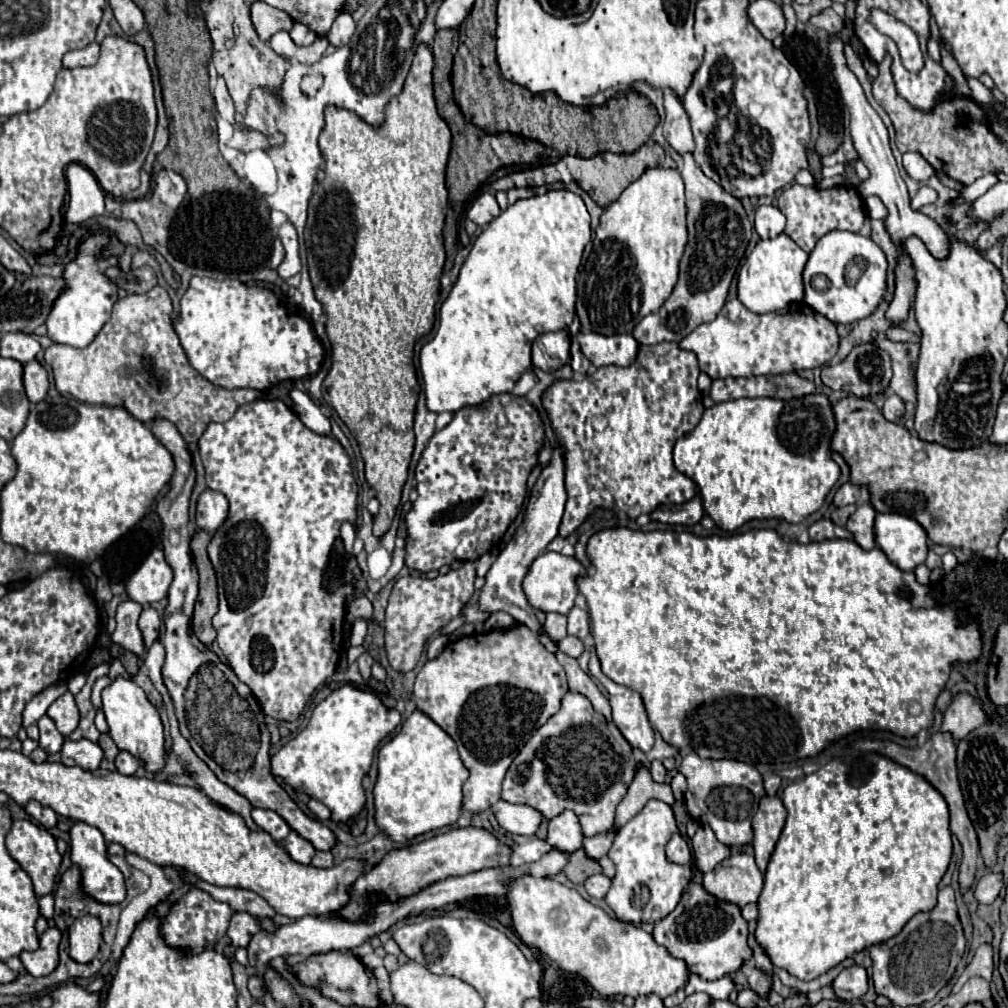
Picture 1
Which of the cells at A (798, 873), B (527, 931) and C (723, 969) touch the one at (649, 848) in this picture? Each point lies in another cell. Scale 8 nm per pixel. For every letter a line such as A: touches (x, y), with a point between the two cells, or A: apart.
A: apart
B: touches (624, 922)
C: touches (675, 906)

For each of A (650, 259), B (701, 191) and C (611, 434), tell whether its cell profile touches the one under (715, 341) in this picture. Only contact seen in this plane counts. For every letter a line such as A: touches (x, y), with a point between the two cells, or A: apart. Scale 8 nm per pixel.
A: apart
B: touches (702, 322)
C: touches (692, 352)

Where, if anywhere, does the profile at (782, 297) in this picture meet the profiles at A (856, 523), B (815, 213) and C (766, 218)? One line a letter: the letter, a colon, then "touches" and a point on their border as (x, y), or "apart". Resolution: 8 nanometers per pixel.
A: apart
B: touches (796, 242)
C: touches (772, 238)

